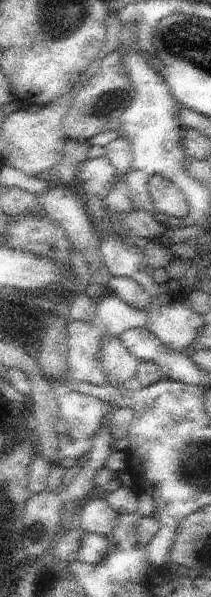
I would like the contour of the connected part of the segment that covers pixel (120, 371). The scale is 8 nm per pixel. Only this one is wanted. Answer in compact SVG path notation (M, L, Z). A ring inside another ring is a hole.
M105 338L101 344L101 364L107 376L107 384L125 386L135 380L139 358L135 358L121 342L121 338Z

